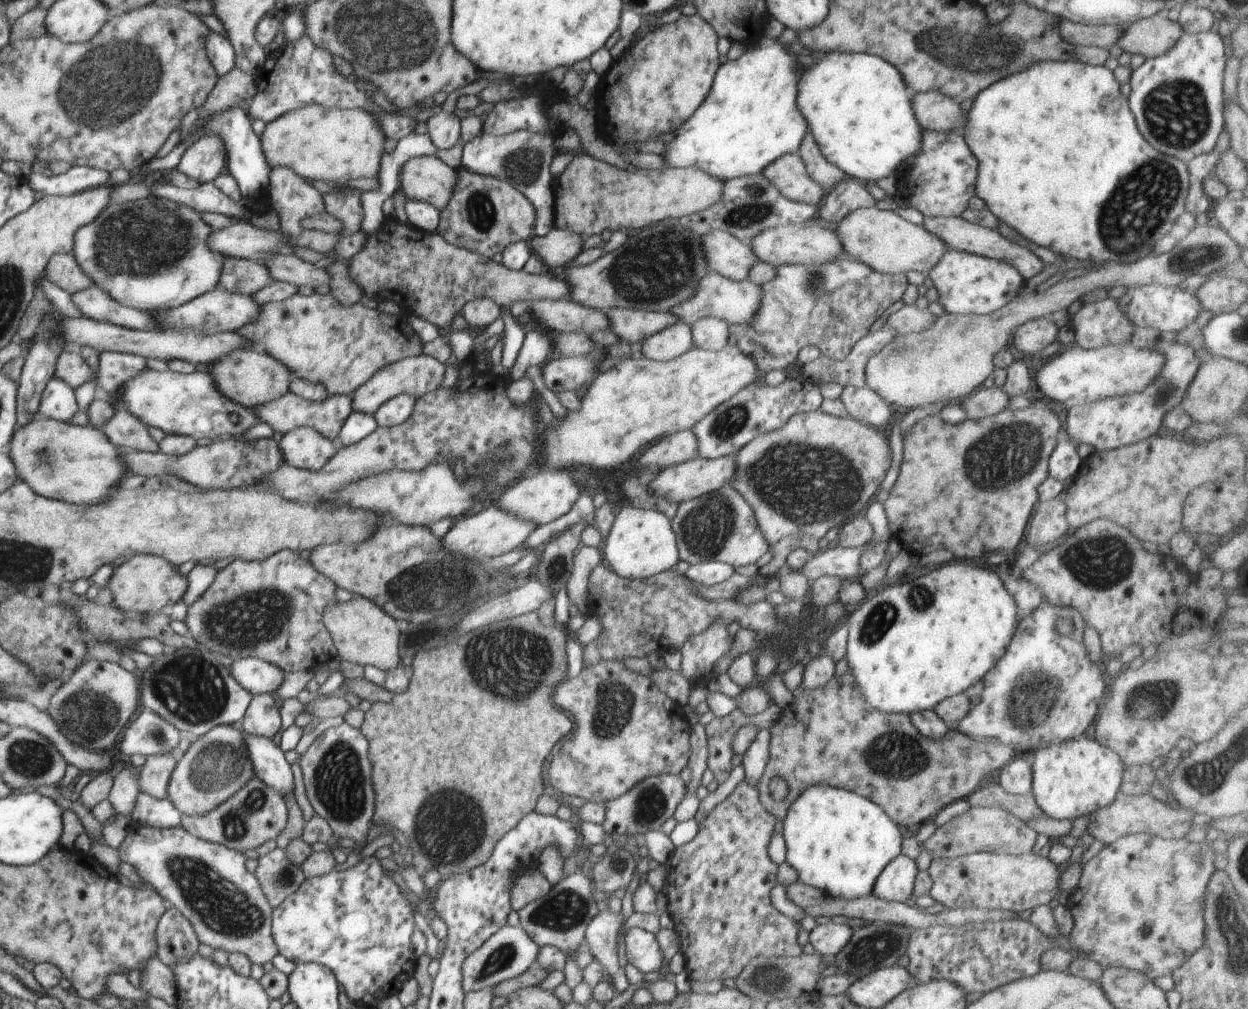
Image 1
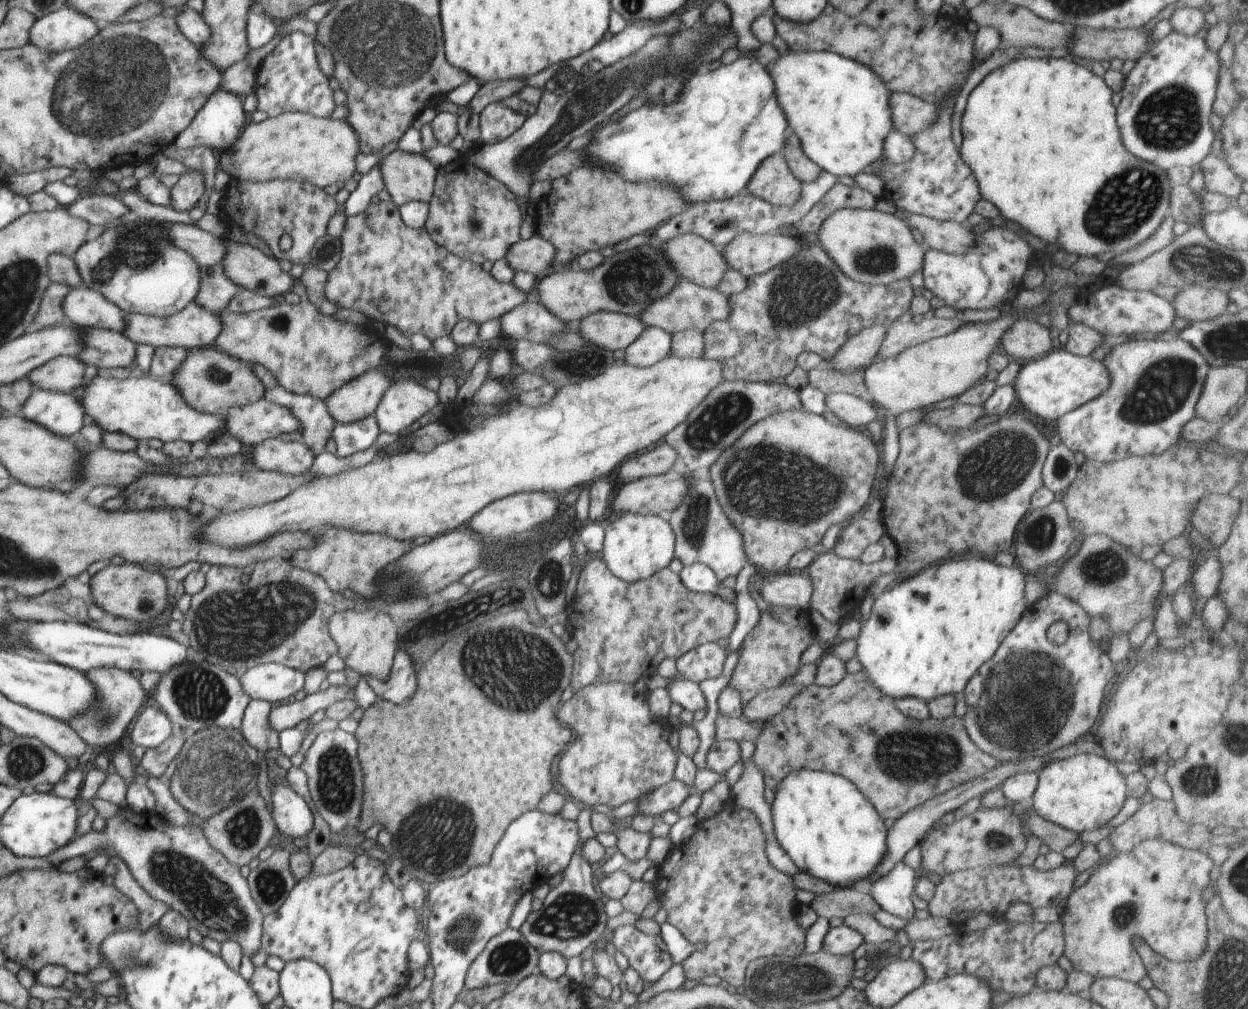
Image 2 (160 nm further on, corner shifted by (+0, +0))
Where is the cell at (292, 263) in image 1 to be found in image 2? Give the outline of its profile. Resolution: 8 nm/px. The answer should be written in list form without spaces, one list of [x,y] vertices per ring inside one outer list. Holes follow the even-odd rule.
[[[226,241],[222,268],[229,281],[265,297],[282,296],[289,292],[294,280],[282,272],[276,258],[268,258],[257,247],[247,243]]]

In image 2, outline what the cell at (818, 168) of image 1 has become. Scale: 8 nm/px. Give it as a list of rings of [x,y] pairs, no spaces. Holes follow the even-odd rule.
[[[792,131],[788,132],[782,154],[788,168],[801,183],[815,181],[822,172],[821,168],[804,154],[798,136]]]

